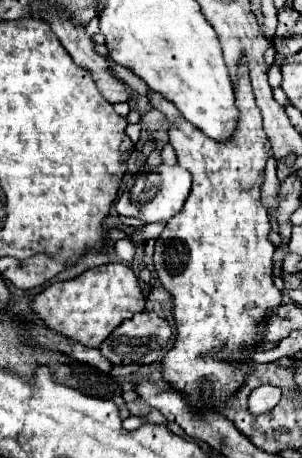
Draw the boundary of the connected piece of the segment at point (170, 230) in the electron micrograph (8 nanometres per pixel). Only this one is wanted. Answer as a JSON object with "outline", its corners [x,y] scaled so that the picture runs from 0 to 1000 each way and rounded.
{"outline":[[[795,131],[781,175],[768,179],[781,205],[781,236],[788,236],[788,279],[748,310],[722,310],[689,301],[669,284],[636,275],[623,262],[589,253],[563,279],[563,314],[589,341],[589,358],[623,367],[636,380],[636,419],[589,472],[563,480],[517,524],[510,541],[510,585],[536,624],[576,651],[576,703],[583,703],[583,747],[576,760],[536,786],[543,830],[563,834],[596,856],[642,865],[642,882],[689,882],[669,873],[669,852],[656,830],[682,825],[709,838],[709,856],[722,865],[748,865],[748,856],[781,856],[781,843],[801,838],[821,795],[762,795],[762,769],[834,760],[868,742],[868,729],[848,716],[848,703],[874,694],[914,664],[934,659],[927,633],[901,616],[901,559],[907,537],[887,524],[894,507],[894,472],[881,450],[868,445],[861,410],[874,402],[874,362],[894,336],[894,306],[868,284],[868,253],[854,245],[815,131]]]}

